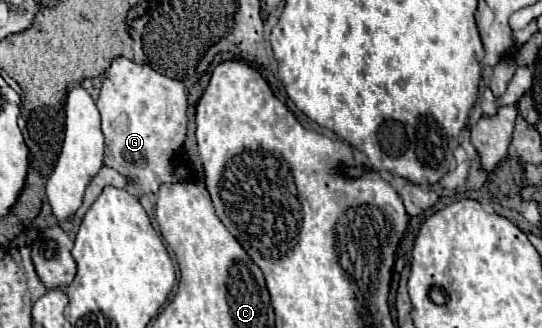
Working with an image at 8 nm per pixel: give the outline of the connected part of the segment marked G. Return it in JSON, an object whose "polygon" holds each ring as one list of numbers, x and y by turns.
{"polygon":[[115,57,107,69,97,109,105,135,103,165,125,175,139,195,155,193,161,183,191,179,189,163,173,159,187,133,187,87,183,81,165,77,149,65]]}

